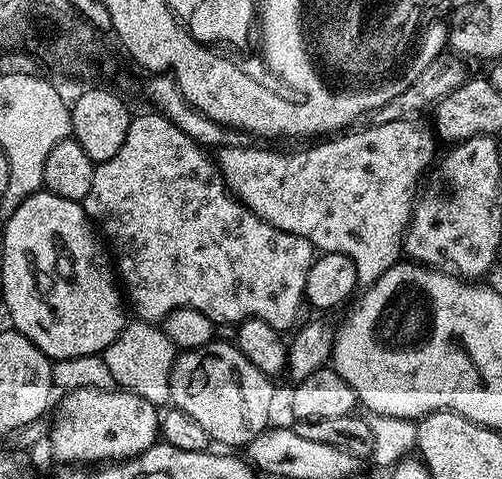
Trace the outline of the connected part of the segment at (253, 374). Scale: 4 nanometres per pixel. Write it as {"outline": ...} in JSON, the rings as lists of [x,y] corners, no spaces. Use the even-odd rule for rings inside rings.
{"outline":[[[211,341],[200,348],[183,350],[177,356],[169,379],[169,402],[175,410],[187,413],[203,426],[215,444],[242,449],[270,425],[273,383],[271,376],[257,369],[235,344]]]}

